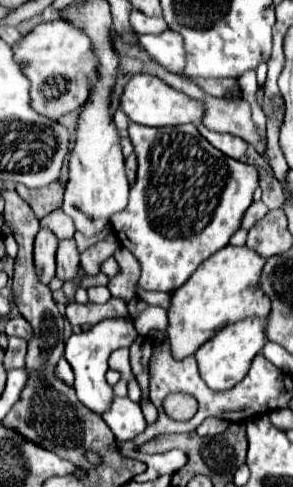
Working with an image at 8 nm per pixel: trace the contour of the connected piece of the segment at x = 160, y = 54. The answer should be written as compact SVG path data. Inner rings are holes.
M166 29L158 35L140 35L140 45L152 53L152 59L156 59L164 69L184 75L184 43L180 41L180 35Z

